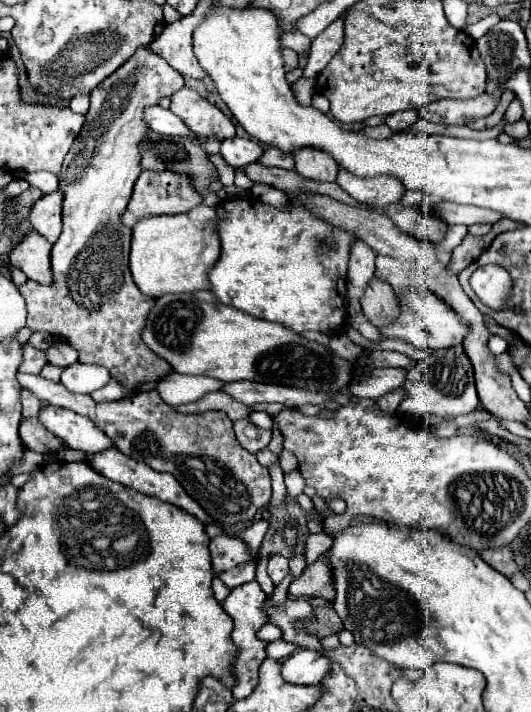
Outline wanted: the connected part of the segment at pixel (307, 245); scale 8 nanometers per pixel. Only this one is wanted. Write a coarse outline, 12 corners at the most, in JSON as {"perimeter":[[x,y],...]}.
{"perimeter":[[288,202],[216,206],[222,304],[340,332],[352,234]]}

